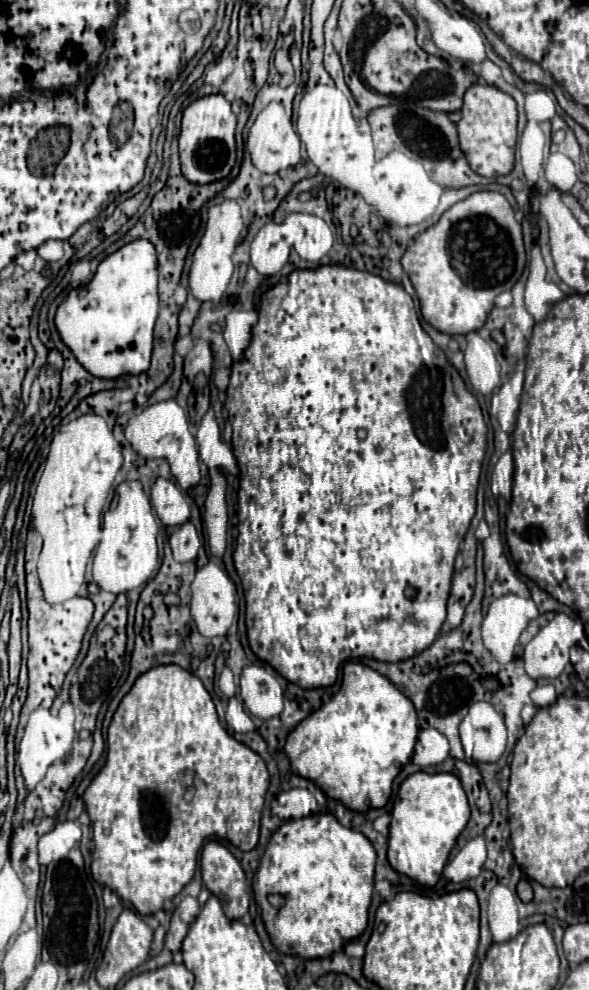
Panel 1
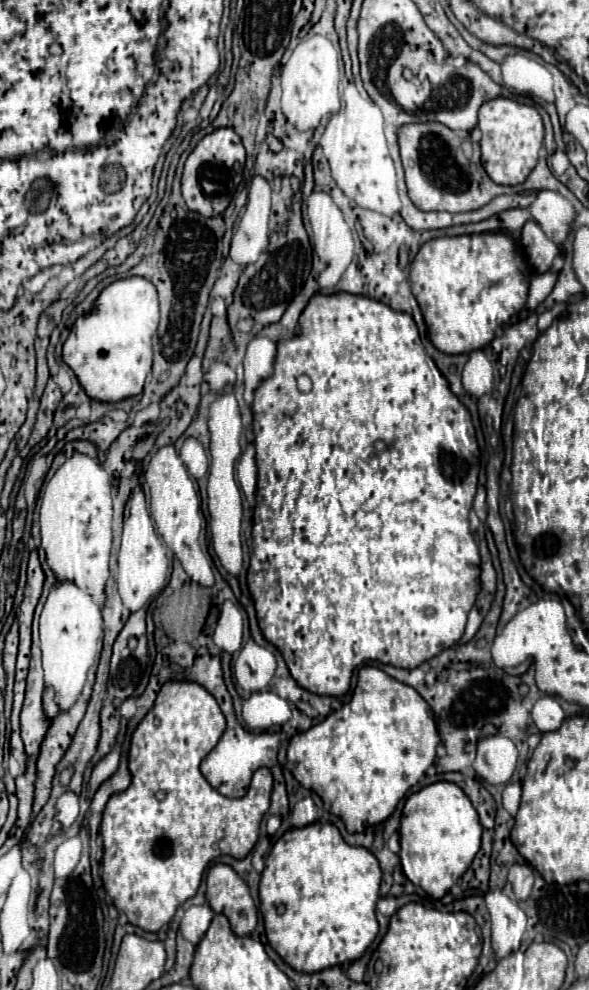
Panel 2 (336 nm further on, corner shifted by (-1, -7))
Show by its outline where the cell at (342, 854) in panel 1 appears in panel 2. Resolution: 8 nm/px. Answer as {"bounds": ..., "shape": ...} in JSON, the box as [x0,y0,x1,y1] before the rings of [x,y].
{"bounds":[259,822,381,972],"shape":[[[315,822],[303,828],[287,830],[267,856],[259,882],[261,914],[271,948],[297,972],[319,972],[361,958],[379,934],[379,924],[375,918],[379,884],[381,868],[377,858],[367,848],[349,846],[341,838],[337,826],[329,822]]]}

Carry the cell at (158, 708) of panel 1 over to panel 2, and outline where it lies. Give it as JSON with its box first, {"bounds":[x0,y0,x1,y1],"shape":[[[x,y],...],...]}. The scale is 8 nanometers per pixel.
{"bounds":[101,682,273,932],"shape":[[[167,682],[157,694],[151,712],[141,720],[131,738],[129,770],[133,776],[125,792],[113,794],[105,806],[101,836],[105,844],[103,856],[103,884],[119,912],[127,916],[133,926],[145,932],[157,932],[165,926],[175,910],[195,896],[203,872],[209,862],[221,854],[245,858],[259,836],[259,826],[269,810],[273,776],[269,768],[259,768],[243,798],[223,798],[199,772],[201,760],[215,748],[225,732],[225,716],[217,700],[195,682]]]}

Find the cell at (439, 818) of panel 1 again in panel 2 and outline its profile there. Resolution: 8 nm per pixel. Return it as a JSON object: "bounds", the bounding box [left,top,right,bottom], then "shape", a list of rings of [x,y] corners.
{"bounds":[401,782,481,900],"shape":[[[435,782],[411,794],[401,818],[401,866],[405,876],[421,886],[433,900],[443,898],[467,872],[481,848],[481,822],[465,792],[451,782]]]}

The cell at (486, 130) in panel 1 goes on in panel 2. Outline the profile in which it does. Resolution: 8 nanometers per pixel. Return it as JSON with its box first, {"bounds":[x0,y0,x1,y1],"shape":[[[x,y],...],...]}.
{"bounds":[479,98,545,186],"shape":[[[495,98],[485,102],[479,108],[479,130],[483,134],[481,138],[481,160],[483,166],[489,174],[489,178],[497,184],[505,184],[505,186],[515,186],[515,184],[523,184],[527,180],[527,176],[531,174],[531,170],[535,168],[537,160],[539,160],[539,150],[543,148],[543,138],[545,138],[545,128],[543,128],[543,120],[541,114],[527,104],[521,104],[517,100],[509,100],[509,98]]]}

